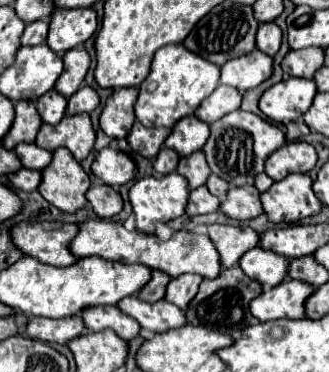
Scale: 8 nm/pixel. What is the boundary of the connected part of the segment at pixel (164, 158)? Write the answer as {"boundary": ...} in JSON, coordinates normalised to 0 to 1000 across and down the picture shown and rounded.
{"boundary":[[[495,395],[465,438],[465,454],[489,470],[508,470],[508,465],[526,465],[538,454],[538,438],[544,438],[544,417],[532,406]]]}

